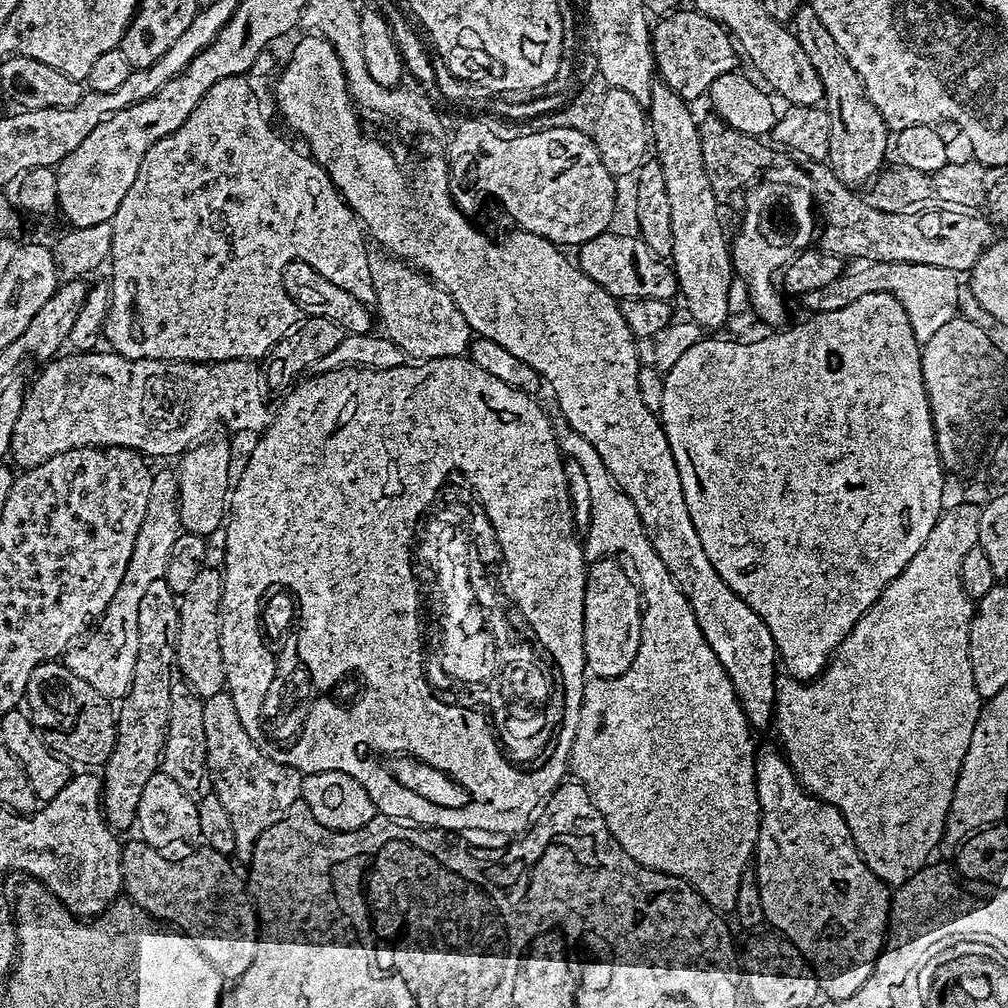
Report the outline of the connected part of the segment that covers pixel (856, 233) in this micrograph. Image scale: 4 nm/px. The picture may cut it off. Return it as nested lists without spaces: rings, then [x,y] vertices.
[[[793,153],[793,161],[800,163],[810,176],[810,190],[815,203],[822,205],[822,227],[818,240],[823,251],[845,260],[858,258],[860,262],[898,261],[939,266],[957,274],[971,271],[981,254],[996,238],[995,227],[987,217],[970,210],[952,206],[916,208],[911,212],[887,213],[874,210],[855,194],[853,187],[844,184],[827,161],[812,160],[804,154]]]

